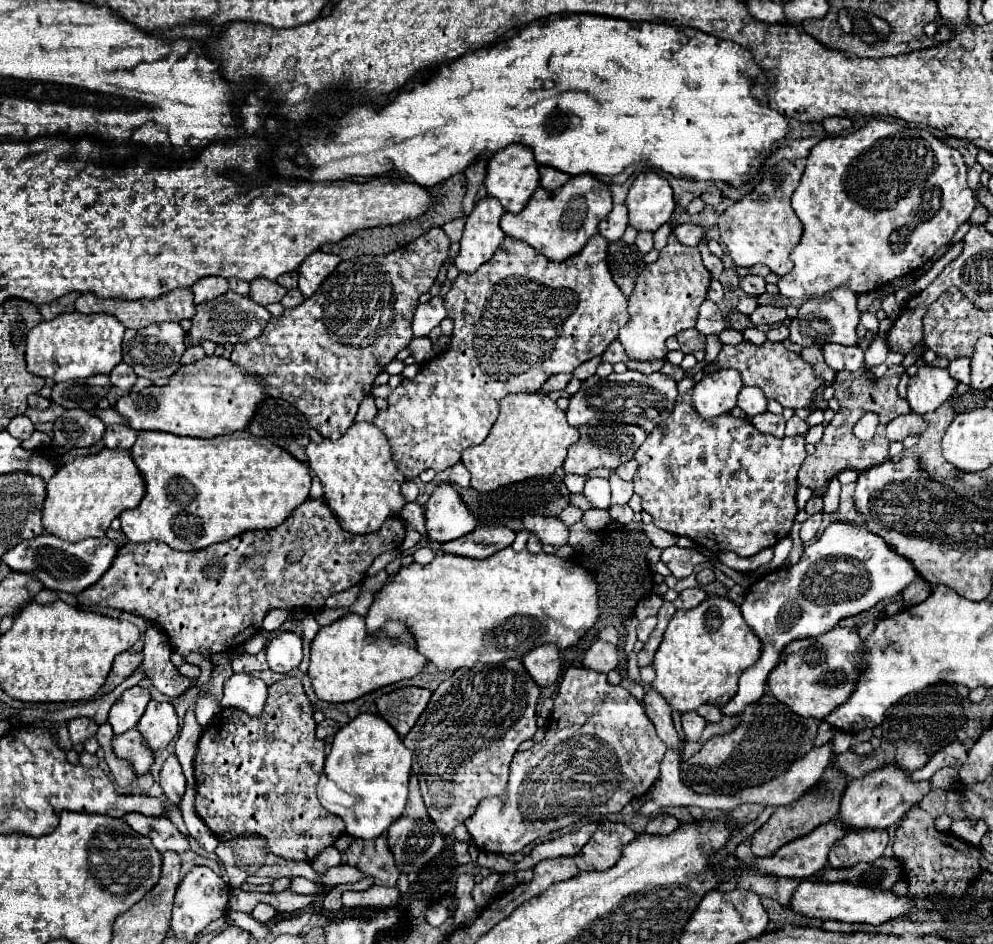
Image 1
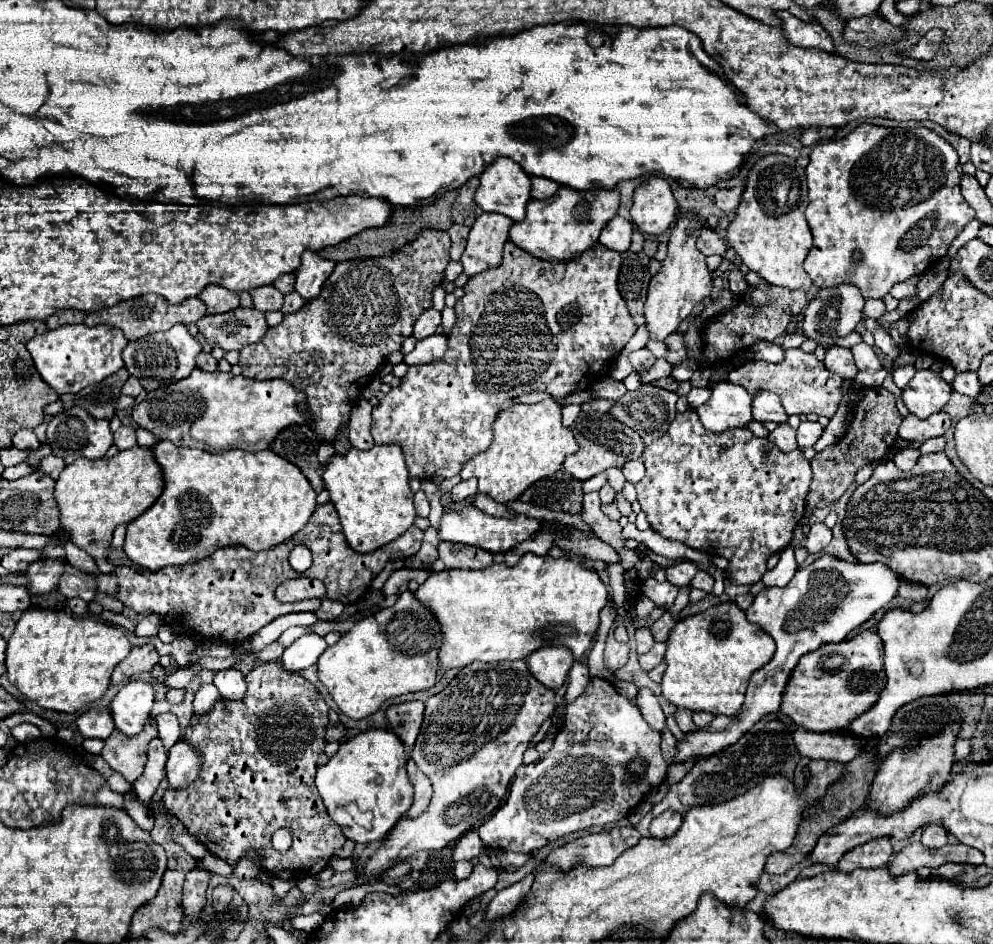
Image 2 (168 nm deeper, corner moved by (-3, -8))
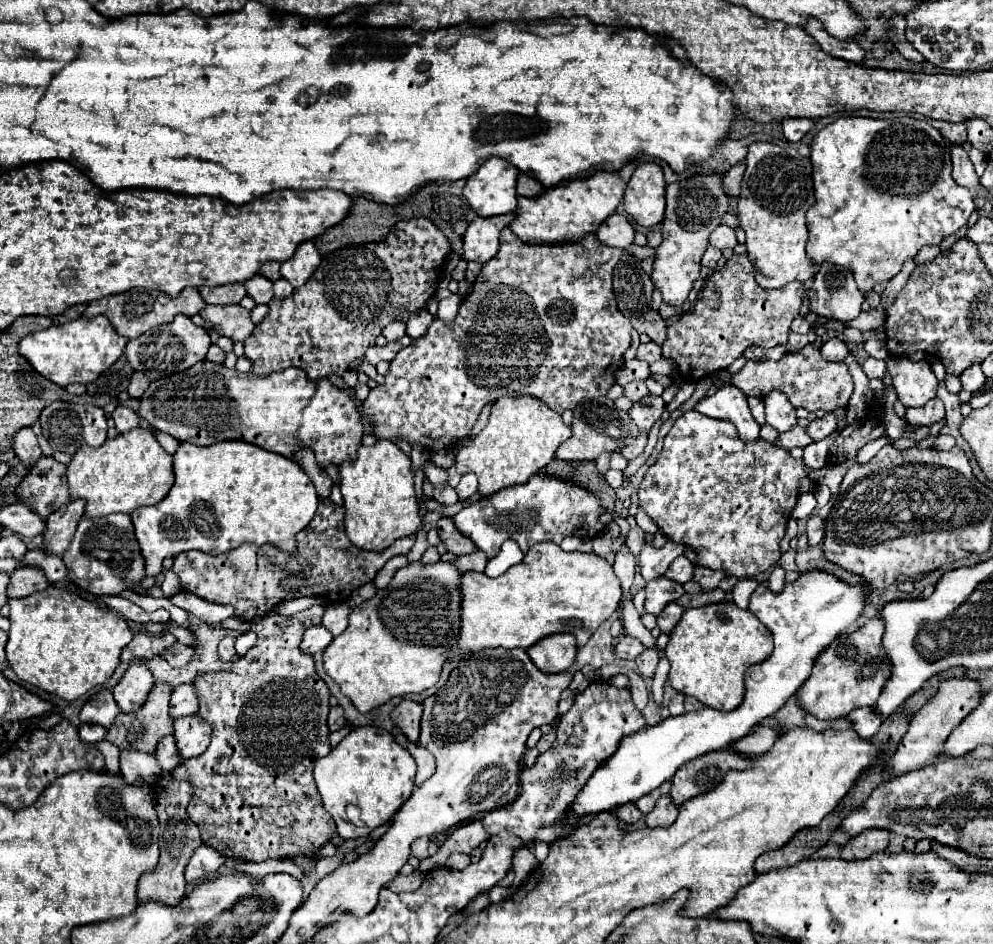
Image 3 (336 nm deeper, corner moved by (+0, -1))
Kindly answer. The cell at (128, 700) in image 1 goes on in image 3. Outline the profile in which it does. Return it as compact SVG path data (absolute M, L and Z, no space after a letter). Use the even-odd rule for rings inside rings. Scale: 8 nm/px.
M129 665L123 679L113 687L113 697L123 713L137 713L153 687L151 671L145 665Z

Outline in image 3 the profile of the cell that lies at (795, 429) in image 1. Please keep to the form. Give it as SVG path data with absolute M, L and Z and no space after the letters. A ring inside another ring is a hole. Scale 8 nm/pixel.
M827 413L825 417L817 417L817 419L813 419L813 421L809 421L809 425L805 427L807 429L807 433L809 433L809 437L813 439L813 441L819 441L819 439L825 439L833 429L835 429L835 421L833 421L833 415L831 413Z

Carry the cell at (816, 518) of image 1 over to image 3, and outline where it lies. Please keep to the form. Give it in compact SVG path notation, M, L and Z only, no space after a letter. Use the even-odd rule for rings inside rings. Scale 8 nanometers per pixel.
M819 515L809 517L807 521L807 537L809 537L809 545L819 545L823 541L825 535L825 525L823 519Z

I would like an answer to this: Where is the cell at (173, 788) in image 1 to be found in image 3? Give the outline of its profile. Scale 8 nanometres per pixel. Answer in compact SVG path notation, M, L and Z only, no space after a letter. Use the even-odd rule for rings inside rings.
M189 715L189 717L177 719L173 727L175 727L173 737L181 759L197 757L207 749L209 737L211 737L211 727L207 725L207 721L201 721L195 715Z

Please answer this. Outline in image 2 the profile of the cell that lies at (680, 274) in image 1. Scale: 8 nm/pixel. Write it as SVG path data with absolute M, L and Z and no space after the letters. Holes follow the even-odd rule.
M680 216L672 228L668 240L668 256L662 262L660 272L650 280L648 300L644 306L646 326L650 330L650 338L654 340L664 340L668 334L676 332L678 324L684 318L688 318L692 308L712 292L712 274L706 268L704 262L706 256L696 246L702 228L704 224L698 218L686 218L686 216Z

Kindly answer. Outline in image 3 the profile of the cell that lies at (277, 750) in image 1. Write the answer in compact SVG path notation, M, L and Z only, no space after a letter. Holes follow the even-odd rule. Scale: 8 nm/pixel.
M317 603L293 619L275 617L271 613L261 617L261 621L253 621L251 629L259 637L255 647L237 663L231 663L231 667L197 675L193 681L199 701L197 715L213 729L211 743L203 755L177 765L171 777L193 783L193 803L187 807L189 819L199 827L203 843L223 857L249 863L293 859L295 855L309 857L337 833L337 825L325 811L313 779L313 763L331 751L327 729L329 689L319 681L313 657L297 649L301 633L321 623L325 609L323 603Z

